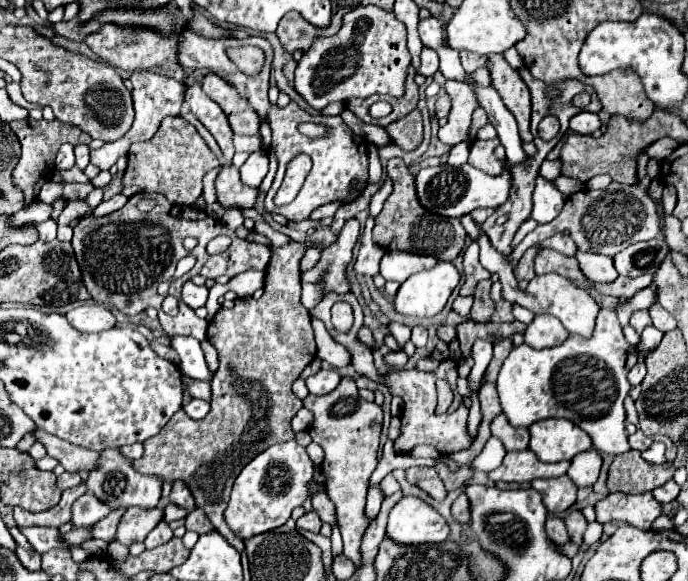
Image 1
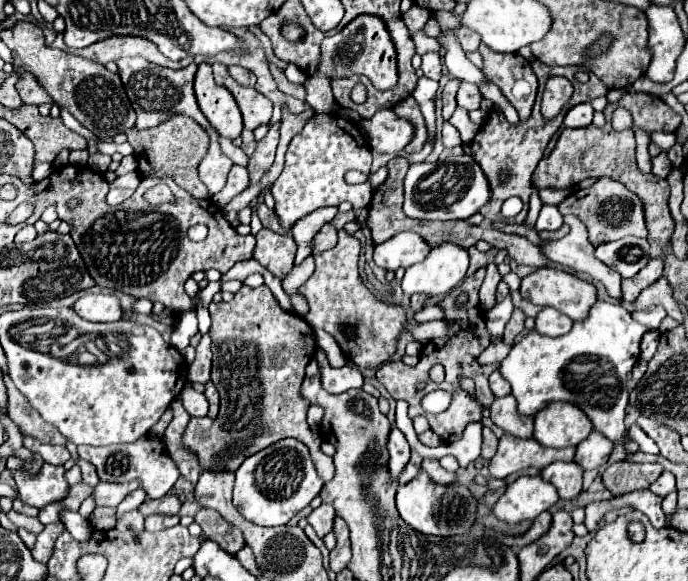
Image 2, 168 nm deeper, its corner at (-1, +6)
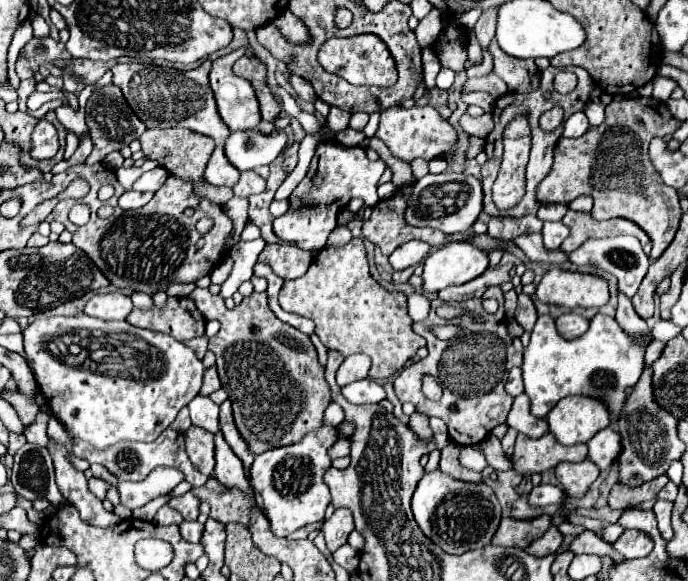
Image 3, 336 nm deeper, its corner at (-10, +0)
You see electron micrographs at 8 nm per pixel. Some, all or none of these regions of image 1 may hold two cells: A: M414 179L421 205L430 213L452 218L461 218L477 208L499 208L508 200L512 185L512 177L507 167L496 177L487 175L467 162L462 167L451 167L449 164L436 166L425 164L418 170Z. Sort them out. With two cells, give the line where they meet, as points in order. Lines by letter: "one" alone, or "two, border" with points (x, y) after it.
A: one

